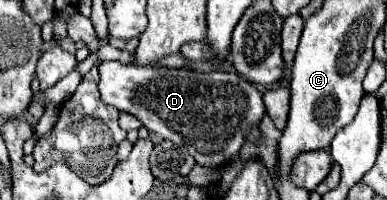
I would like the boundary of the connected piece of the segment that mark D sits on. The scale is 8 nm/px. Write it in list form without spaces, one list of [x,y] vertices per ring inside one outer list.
[[[101,62],[99,64],[99,92],[103,102],[109,106],[115,106],[121,112],[129,112],[135,118],[143,122],[143,126],[161,136],[171,140],[175,146],[185,146],[189,154],[195,158],[199,166],[217,168],[221,166],[229,156],[237,154],[245,130],[249,130],[251,124],[261,122],[265,114],[261,92],[255,88],[255,84],[247,82],[243,76],[235,72],[195,72],[195,70],[177,70],[177,68],[165,68],[165,66],[139,66],[139,64],[121,64],[121,62]]]

